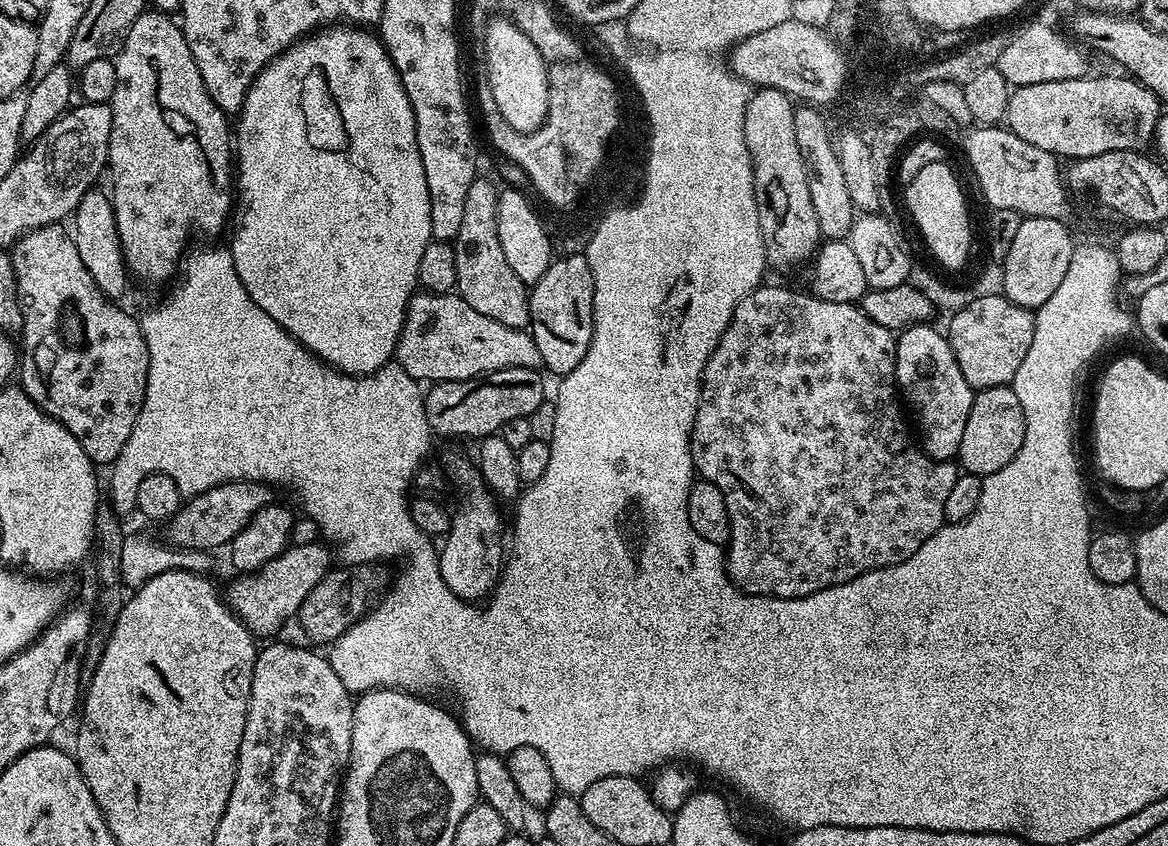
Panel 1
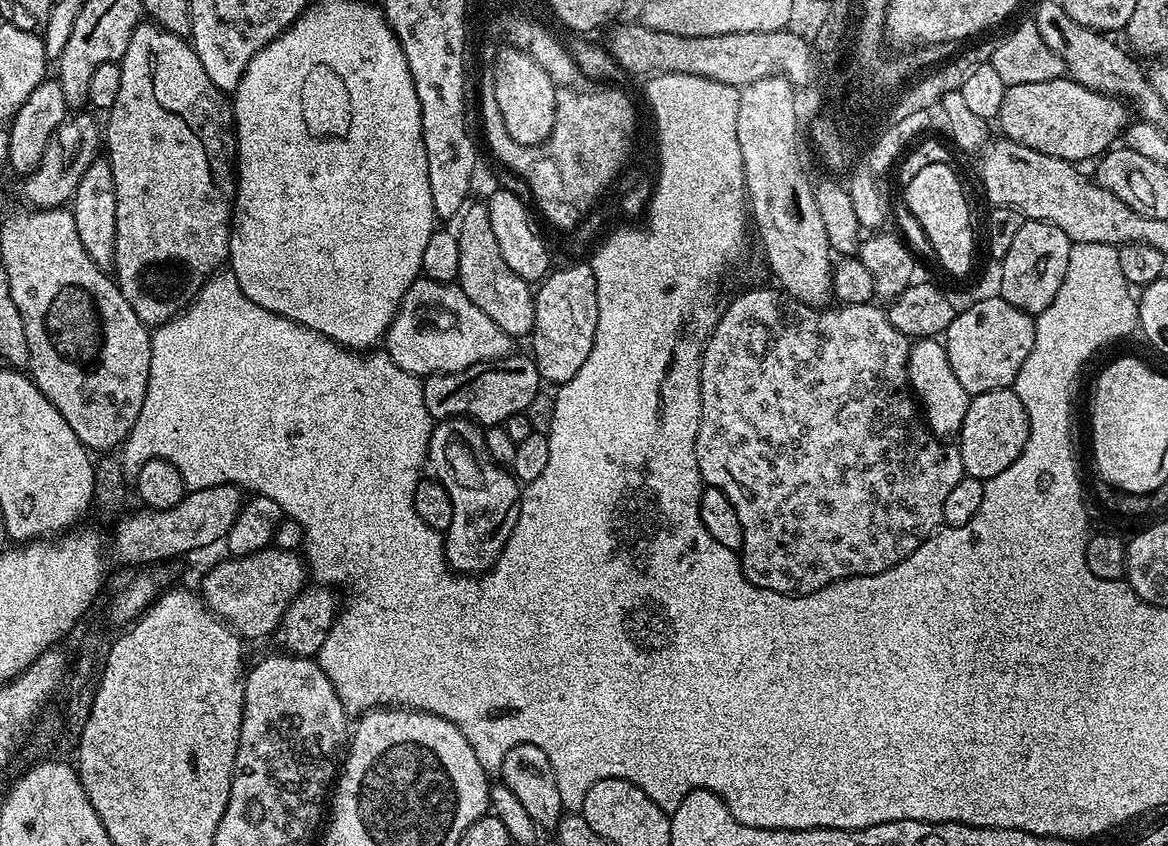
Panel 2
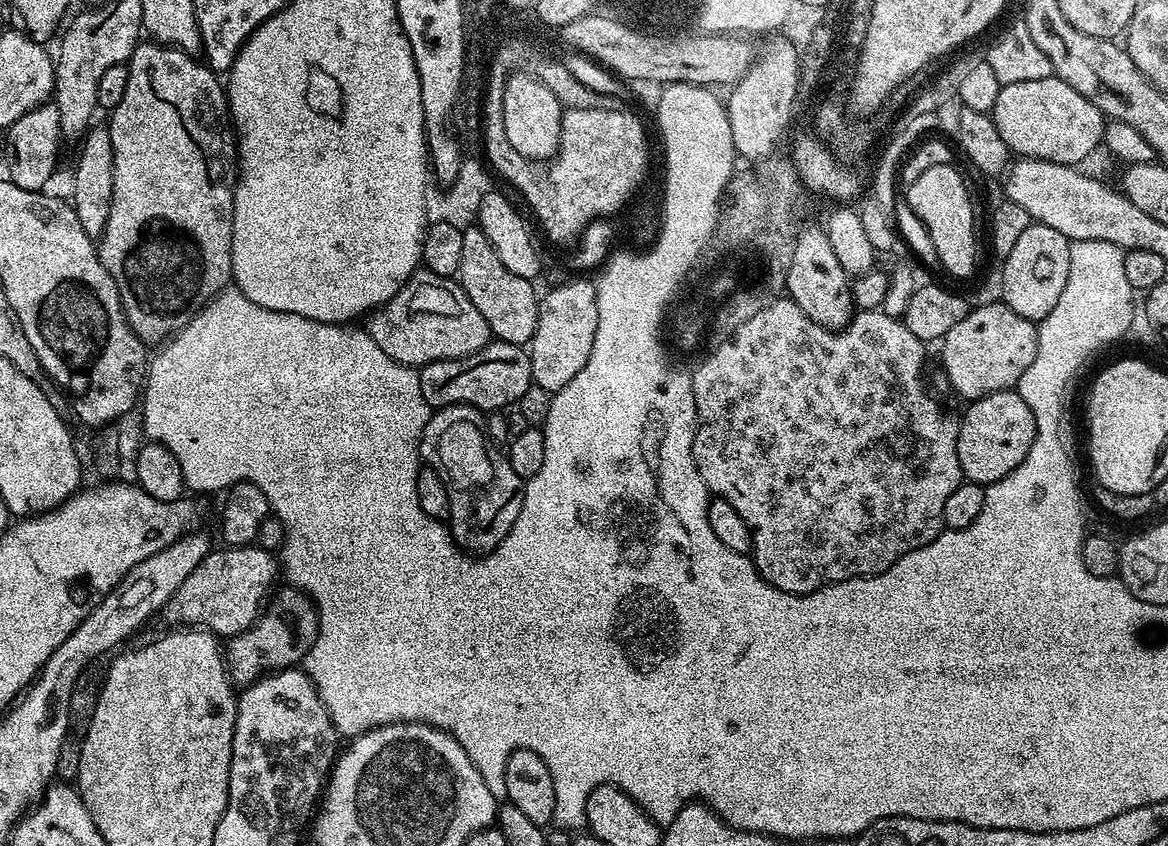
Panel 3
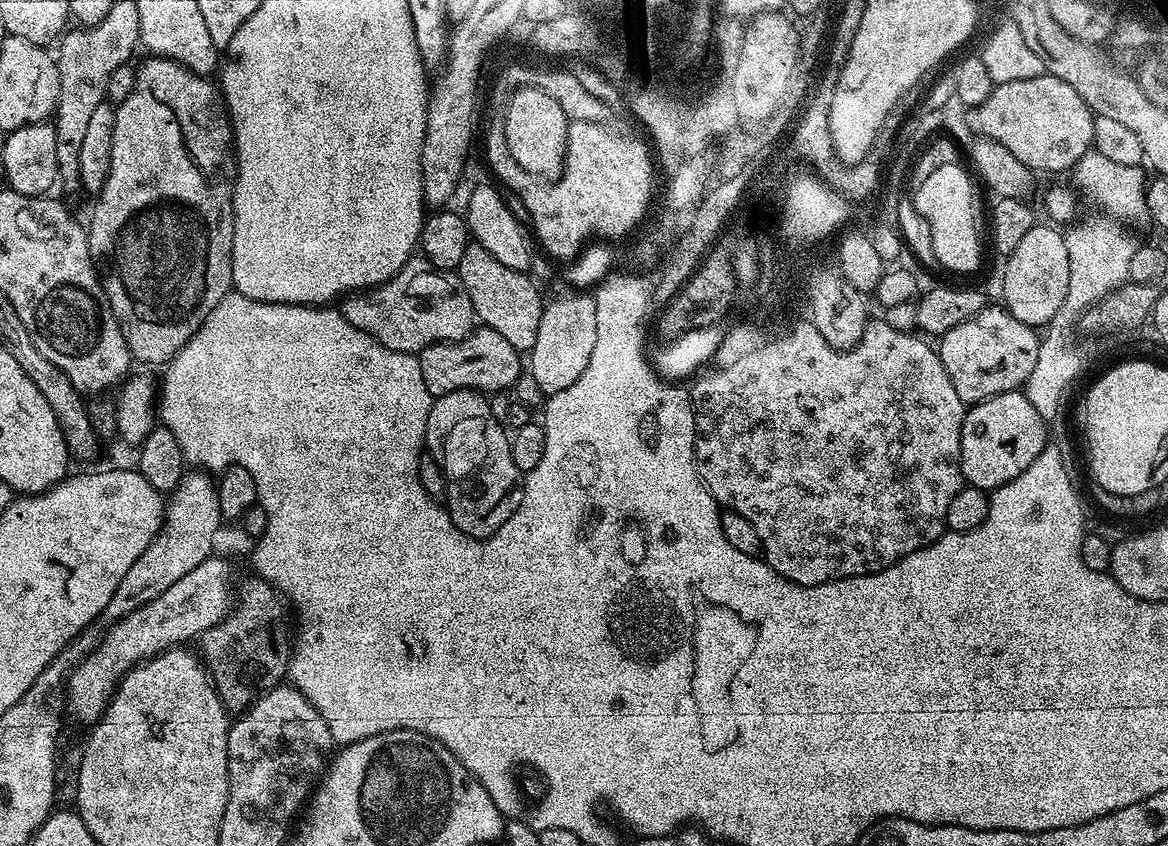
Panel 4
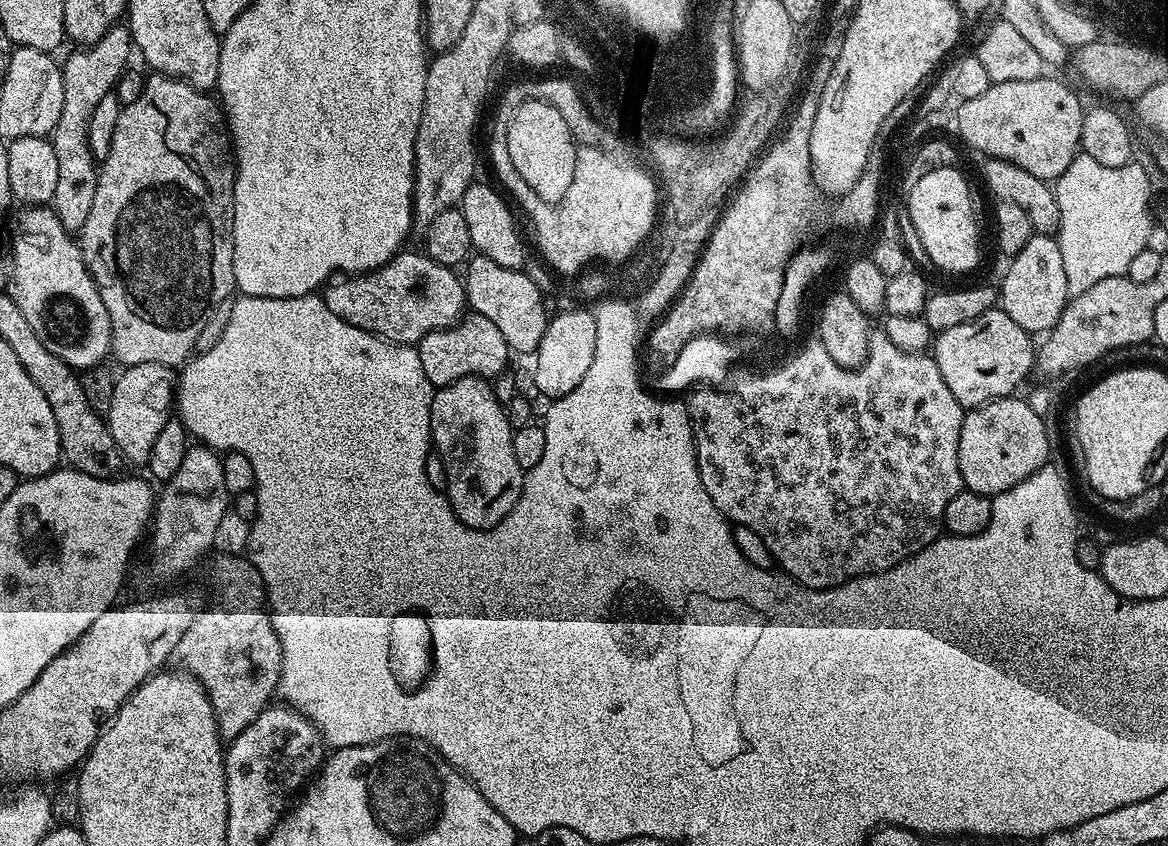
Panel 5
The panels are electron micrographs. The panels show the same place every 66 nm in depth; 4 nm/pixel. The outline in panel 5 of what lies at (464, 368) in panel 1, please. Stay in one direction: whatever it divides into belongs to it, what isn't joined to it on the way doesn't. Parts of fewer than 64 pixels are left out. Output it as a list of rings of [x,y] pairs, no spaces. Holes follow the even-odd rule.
[[[401,250],[390,262],[386,262],[375,272],[363,274],[340,274],[328,281],[322,289],[322,298],[338,318],[350,322],[350,326],[358,326],[370,334],[380,336],[391,344],[419,345],[426,334],[439,328],[449,328],[466,312],[464,285],[459,275],[444,264],[430,259],[423,251],[408,252]]]

